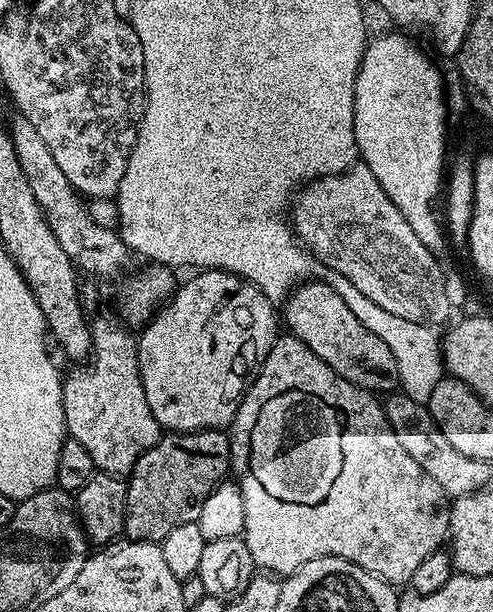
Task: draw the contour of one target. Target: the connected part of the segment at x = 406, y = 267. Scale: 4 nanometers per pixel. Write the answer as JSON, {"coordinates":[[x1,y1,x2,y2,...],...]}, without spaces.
{"coordinates":[[357,163,342,173,335,173,329,177,317,177,307,182,295,194,294,200,291,202,290,224,295,236,302,242,304,248,309,249,323,265,330,267,334,271,338,271,338,275,346,275,346,279,350,279,350,283,354,283,354,287,358,287,358,291,362,291,362,295,366,295,366,299,370,299,382,311,390,311,390,315,398,315,398,319,410,319,414,323,422,323,423,325,430,326,435,326,437,324,436,321,447,319,450,306,446,299,446,287,444,286,445,270,443,268,440,269,439,263,436,262,439,261,437,254,429,251,426,243,422,243,422,239,418,239,418,235,414,235,414,230,411,229,410,223,406,223,399,205,390,203,390,195,386,195,386,191,382,191,382,183,378,183,378,179,374,179,374,171,370,171,370,167,366,167,362,163]]}

